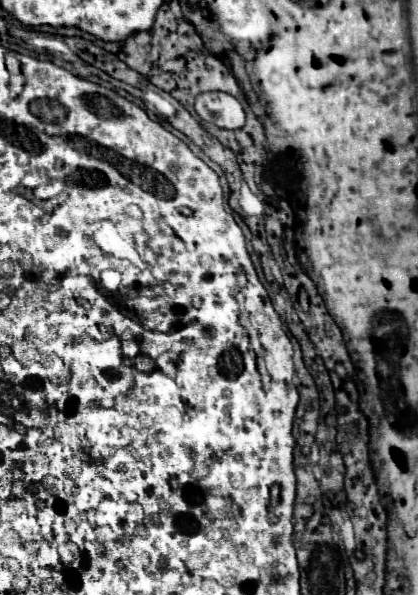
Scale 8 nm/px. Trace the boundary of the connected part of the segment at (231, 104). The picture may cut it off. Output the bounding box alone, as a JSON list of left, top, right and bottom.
[194,91,244,129]

